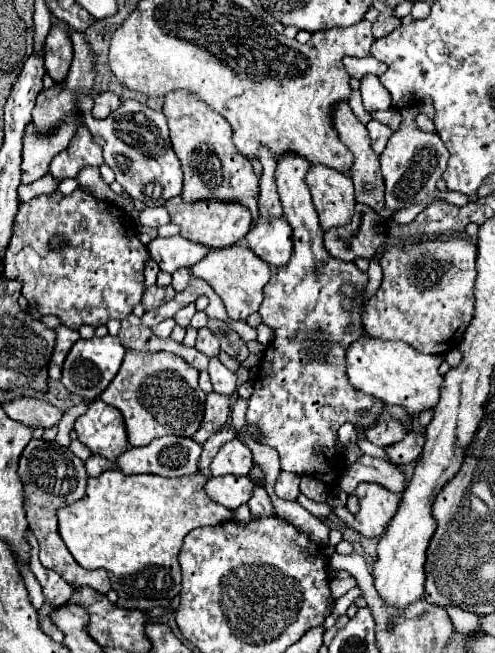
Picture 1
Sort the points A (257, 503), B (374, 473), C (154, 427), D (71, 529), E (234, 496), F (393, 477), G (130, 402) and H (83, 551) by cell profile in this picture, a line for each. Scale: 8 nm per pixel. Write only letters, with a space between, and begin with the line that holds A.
A
B F
C G
D H
E

